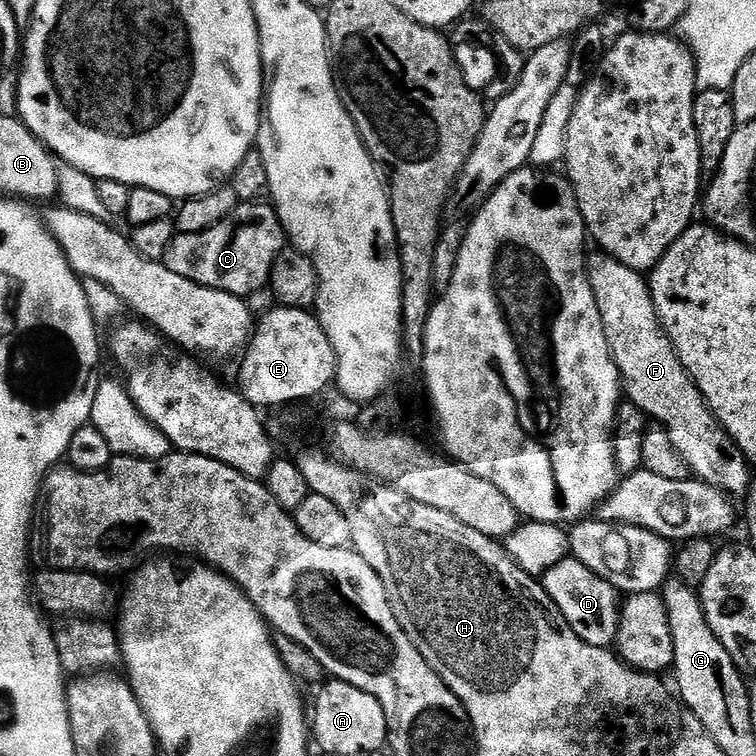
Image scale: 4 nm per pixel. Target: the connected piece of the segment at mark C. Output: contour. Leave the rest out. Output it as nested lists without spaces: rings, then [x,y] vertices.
[[[244,202],[210,230],[173,235],[162,263],[190,282],[229,292],[231,296],[248,298],[255,288],[269,283],[272,268],[281,259],[284,244],[286,248],[284,227],[280,225],[275,207],[268,202]]]

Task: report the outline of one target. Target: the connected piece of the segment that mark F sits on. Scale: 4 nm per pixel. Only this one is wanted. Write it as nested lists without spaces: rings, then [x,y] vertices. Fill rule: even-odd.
[[[596,250],[593,256],[591,253],[587,257],[586,271],[594,290],[598,314],[602,314],[606,342],[620,371],[623,395],[645,417],[652,419],[653,416],[656,419],[653,421],[670,434],[674,450],[678,450],[695,479],[720,488],[732,498],[743,497],[750,487],[750,465],[740,453],[740,447],[720,425],[682,366],[672,341],[660,327],[648,280],[603,250]]]

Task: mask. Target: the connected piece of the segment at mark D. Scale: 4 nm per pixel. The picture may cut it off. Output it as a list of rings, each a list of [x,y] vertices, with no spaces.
[[[573,556],[550,566],[545,572],[545,576],[542,576],[543,586],[549,594],[551,605],[556,606],[564,618],[567,629],[588,645],[609,649],[620,629],[622,598],[619,591]]]

